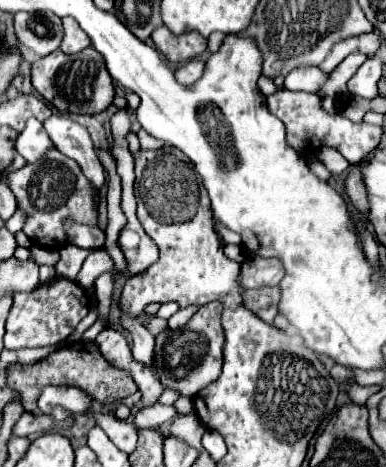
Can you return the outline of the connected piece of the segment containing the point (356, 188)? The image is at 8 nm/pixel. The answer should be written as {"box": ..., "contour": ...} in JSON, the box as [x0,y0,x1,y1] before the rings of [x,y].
{"box":[346,166,368,212],"contour":[[[354,166],[354,170],[348,174],[346,192],[348,192],[352,204],[356,206],[358,212],[368,212],[368,198],[366,198],[366,190],[364,190],[360,168],[358,166]]]}

